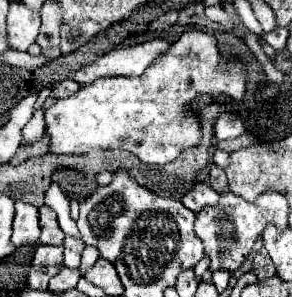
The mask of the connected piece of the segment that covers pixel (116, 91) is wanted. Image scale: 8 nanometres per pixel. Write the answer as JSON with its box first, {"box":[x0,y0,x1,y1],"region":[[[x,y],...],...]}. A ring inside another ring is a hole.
{"box":[45,30,246,166],"region":[[[189,30],[167,52],[157,56],[141,76],[101,78],[79,88],[69,98],[55,100],[45,110],[47,134],[51,136],[49,152],[79,154],[97,148],[123,148],[145,164],[163,166],[175,160],[185,148],[201,140],[197,115],[187,108],[197,94],[222,94],[234,100],[246,95],[243,70],[223,66],[219,60],[217,40],[211,34]]]}

